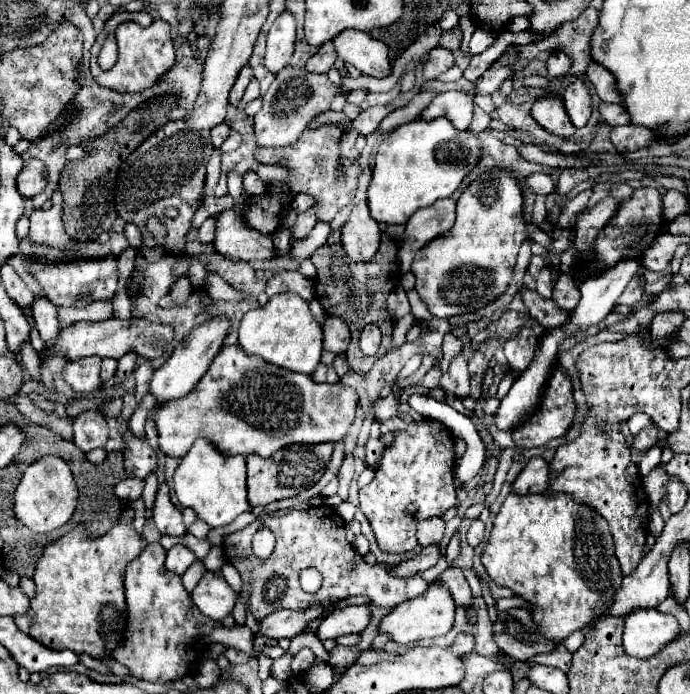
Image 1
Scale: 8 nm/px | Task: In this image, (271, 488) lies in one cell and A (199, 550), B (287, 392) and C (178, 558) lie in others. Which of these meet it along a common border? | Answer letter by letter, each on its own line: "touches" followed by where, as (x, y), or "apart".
A: apart
B: touches (286, 446)
C: apart

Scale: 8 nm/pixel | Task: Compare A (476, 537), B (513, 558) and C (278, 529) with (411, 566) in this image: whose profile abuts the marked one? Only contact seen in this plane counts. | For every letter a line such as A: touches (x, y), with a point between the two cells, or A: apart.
A: apart
B: apart
C: touches (400, 573)

